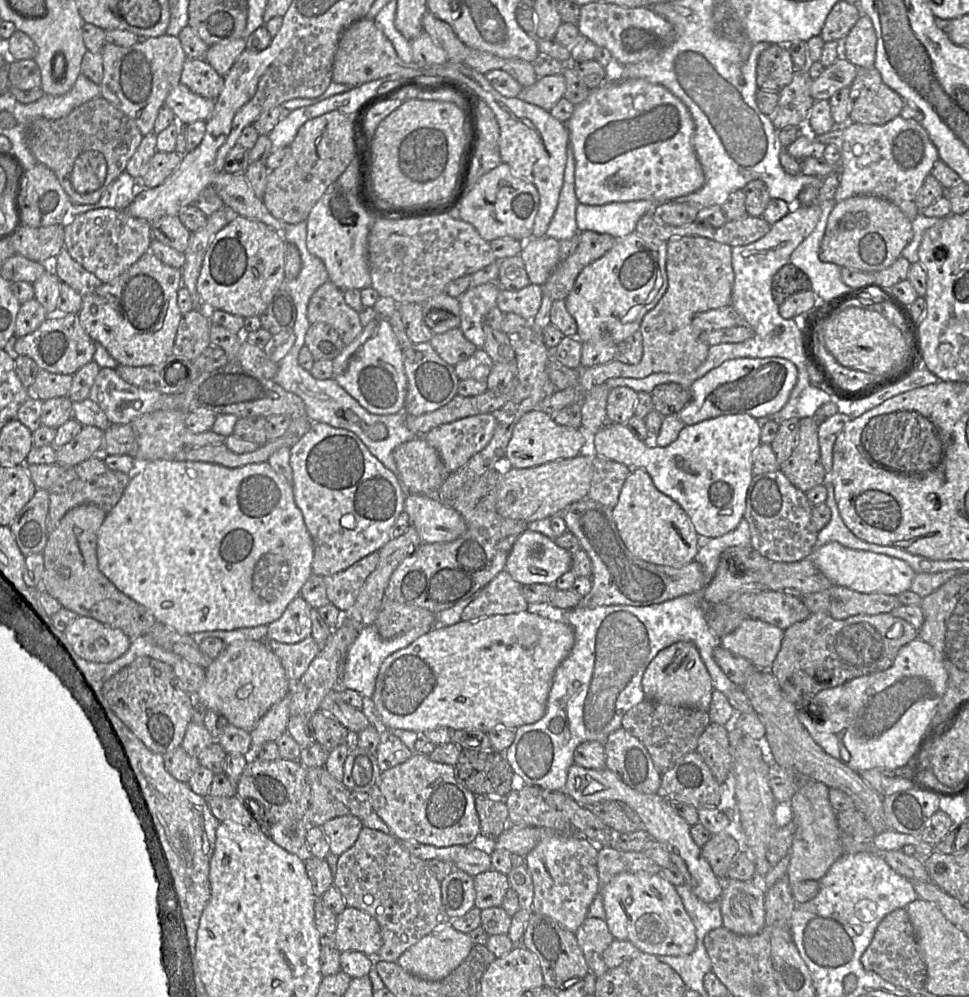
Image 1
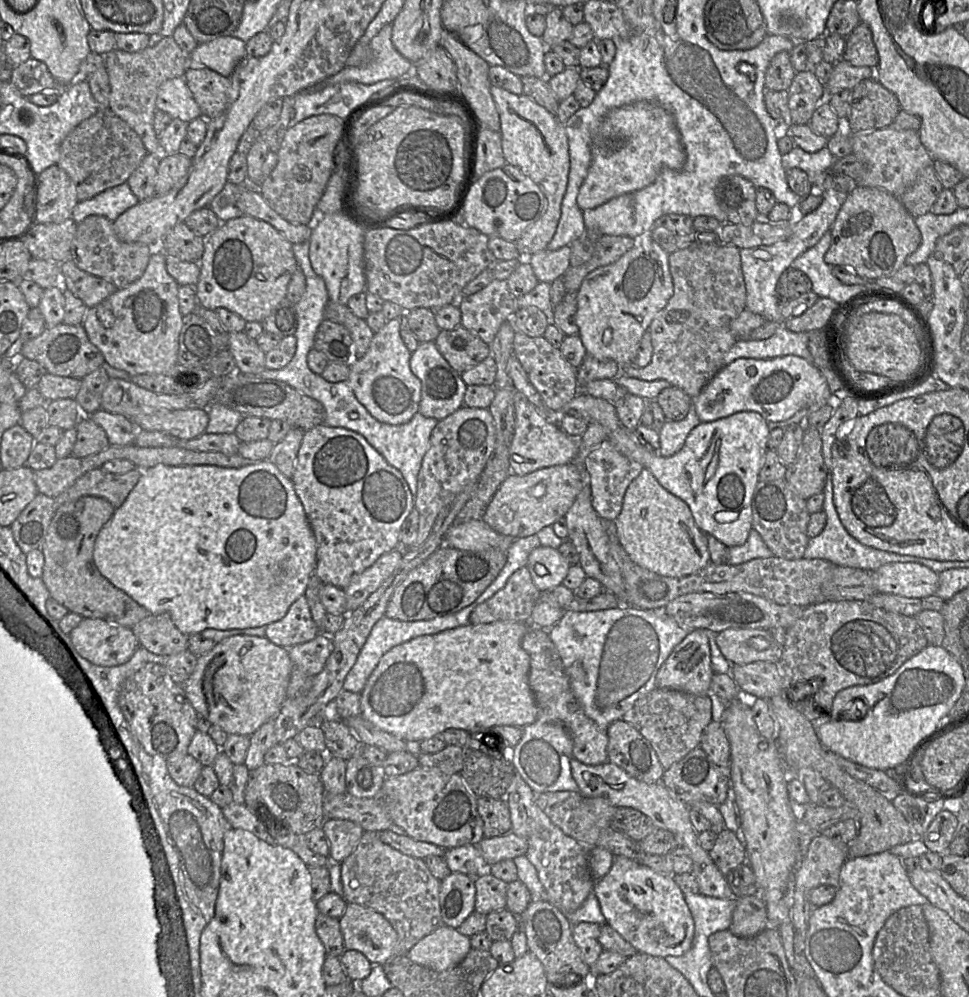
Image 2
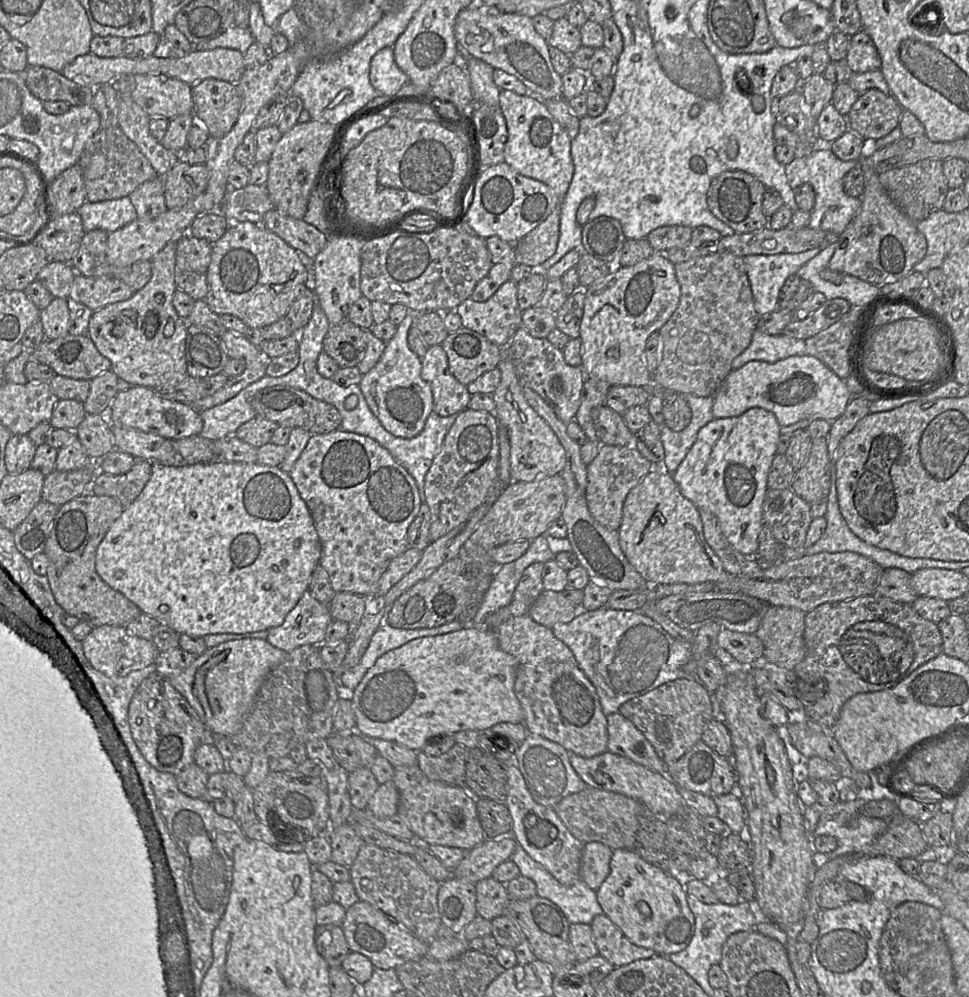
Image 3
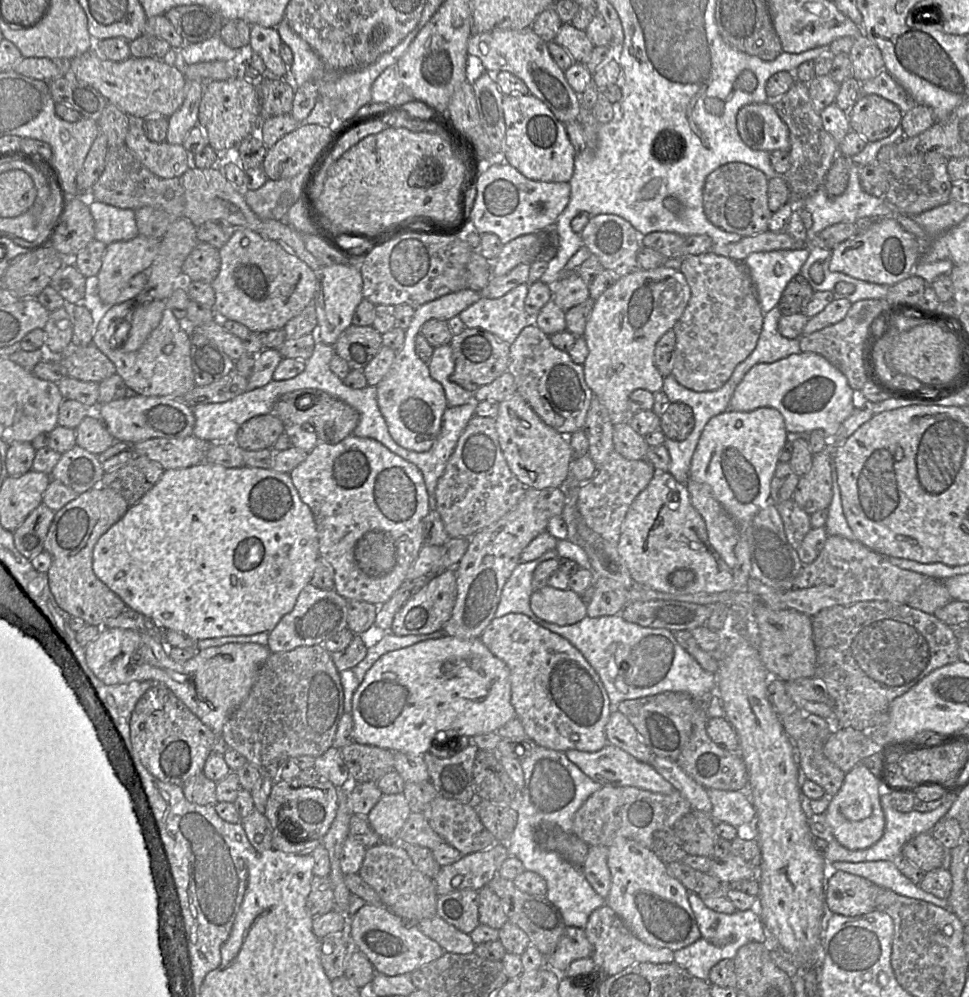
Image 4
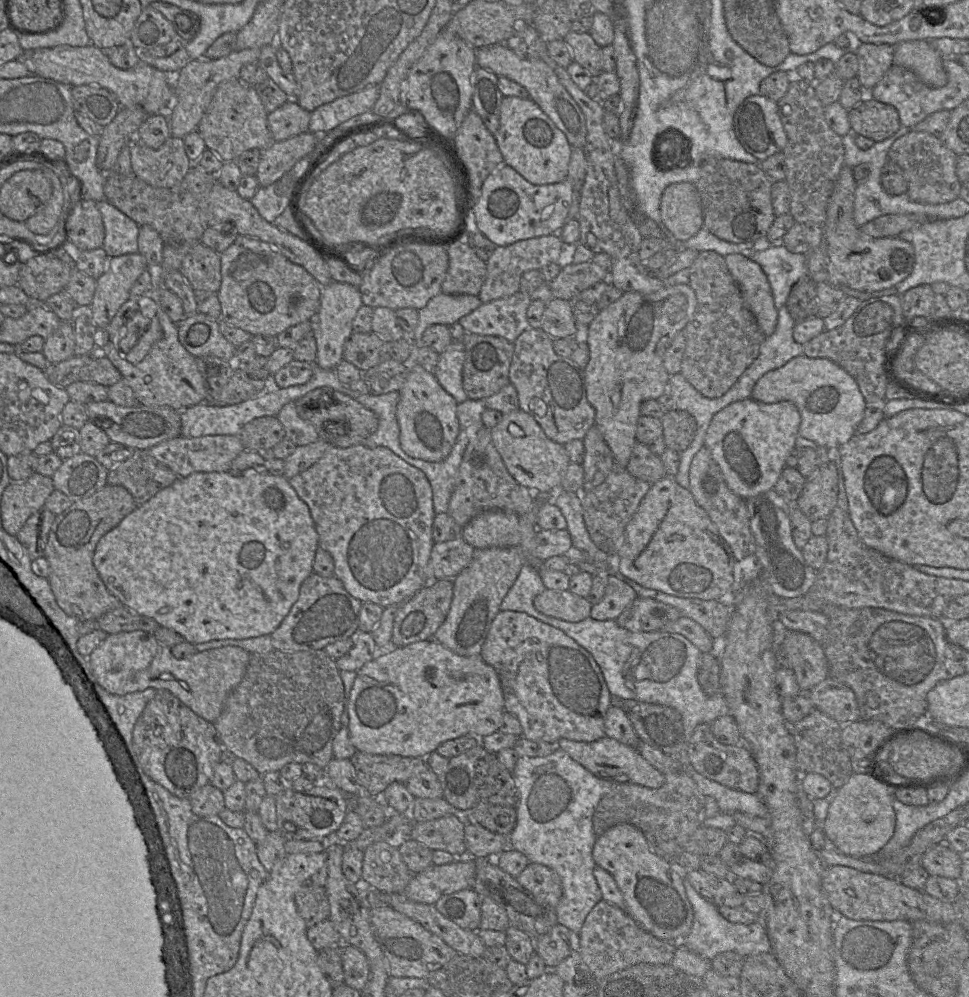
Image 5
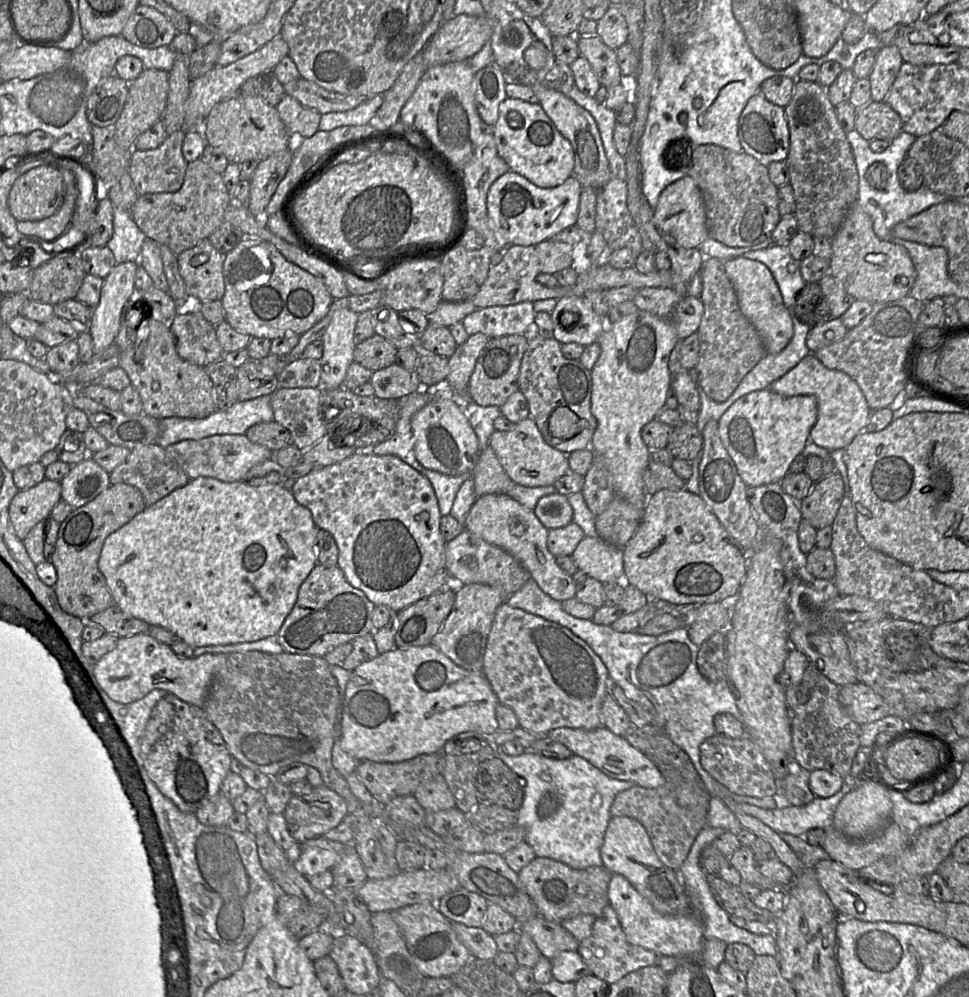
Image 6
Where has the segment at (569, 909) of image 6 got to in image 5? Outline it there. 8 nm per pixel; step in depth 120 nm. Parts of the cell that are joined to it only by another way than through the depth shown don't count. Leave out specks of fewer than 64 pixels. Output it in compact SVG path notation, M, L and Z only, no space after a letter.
M529 863L516 876L516 880L538 900L553 908L558 905L563 895L560 877L554 870L543 864Z

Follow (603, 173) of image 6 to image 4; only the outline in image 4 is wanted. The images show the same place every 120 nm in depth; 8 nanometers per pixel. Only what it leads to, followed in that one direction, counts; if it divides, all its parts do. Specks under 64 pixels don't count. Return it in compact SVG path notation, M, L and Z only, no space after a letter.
M495 28L488 32L473 32L468 39L468 54L477 56L486 72L497 74L508 71L523 80L530 93L541 100L563 123L578 120L580 102L578 93L568 83L565 71L554 61L548 43L540 38L532 28L521 30Z

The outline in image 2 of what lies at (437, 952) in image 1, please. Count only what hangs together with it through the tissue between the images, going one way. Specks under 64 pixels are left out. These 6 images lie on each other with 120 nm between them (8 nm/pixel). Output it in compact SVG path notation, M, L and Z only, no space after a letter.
M443 925L419 941L406 956L418 965L443 972L457 966L471 949L470 937Z

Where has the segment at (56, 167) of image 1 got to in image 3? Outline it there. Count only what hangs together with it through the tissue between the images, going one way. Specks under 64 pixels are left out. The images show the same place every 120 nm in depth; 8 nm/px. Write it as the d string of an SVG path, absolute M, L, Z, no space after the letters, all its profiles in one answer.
M118 126L101 128L86 144L78 164L83 171L89 202L130 196L143 183L160 177L139 147Z

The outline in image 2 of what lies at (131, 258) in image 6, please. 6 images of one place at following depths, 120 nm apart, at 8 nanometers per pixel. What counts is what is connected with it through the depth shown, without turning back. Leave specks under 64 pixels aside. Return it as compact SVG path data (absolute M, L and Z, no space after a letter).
M127 182L91 199L79 201L73 209L71 218L79 223L88 216L99 215L115 222L120 215L137 205L139 201Z

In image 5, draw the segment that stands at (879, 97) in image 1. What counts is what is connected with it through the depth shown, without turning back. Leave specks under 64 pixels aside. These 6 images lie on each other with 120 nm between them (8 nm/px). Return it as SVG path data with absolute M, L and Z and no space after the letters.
M867 95L848 112L851 132L871 138L875 142L885 140L901 126L899 113L891 105Z

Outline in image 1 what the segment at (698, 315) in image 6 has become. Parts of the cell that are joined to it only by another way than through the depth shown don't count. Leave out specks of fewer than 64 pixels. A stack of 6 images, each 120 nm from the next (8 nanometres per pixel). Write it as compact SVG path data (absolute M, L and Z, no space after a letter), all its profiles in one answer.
M633 232L617 238L614 246L601 258L586 266L578 275L566 297L565 305L577 325L577 339L582 343L614 342L619 345L639 330L645 314L653 309L667 290L667 242L647 239Z

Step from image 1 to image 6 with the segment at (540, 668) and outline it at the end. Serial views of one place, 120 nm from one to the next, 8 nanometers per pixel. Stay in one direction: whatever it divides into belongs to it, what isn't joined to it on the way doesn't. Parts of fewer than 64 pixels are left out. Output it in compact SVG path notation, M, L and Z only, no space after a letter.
M432 644L406 649L394 647L391 651L378 654L378 656L374 659L361 664L352 671L345 691L342 732L341 737L339 738L340 747L344 752L356 759L358 762L368 760L378 763L398 763L410 760L422 754L437 754L442 752L442 749L447 741L463 732L475 731L489 737L495 735L497 731L499 731L496 719L496 707L498 703L498 697L494 693L483 672L470 671L459 667Z

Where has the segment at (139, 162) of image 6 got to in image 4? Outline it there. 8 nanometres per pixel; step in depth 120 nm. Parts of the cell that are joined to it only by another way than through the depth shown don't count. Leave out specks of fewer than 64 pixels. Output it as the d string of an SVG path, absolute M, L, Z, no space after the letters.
M130 117L125 144L152 173L161 178L180 178L191 166L191 155L181 144L156 143L145 134L144 119Z

